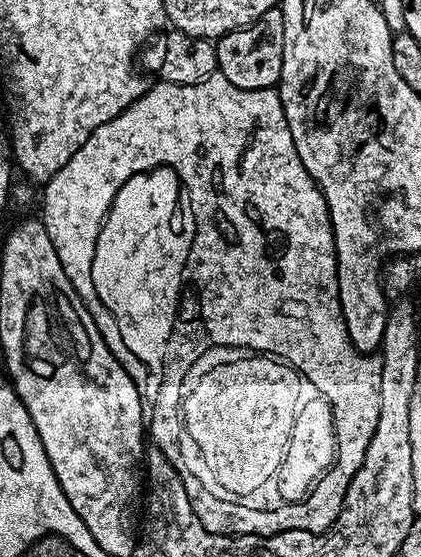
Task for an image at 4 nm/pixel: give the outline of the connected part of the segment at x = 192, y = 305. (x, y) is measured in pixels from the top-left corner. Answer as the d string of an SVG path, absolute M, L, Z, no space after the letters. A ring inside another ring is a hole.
M218 71L210 73L201 83L192 85L178 85L160 80L159 85L152 84L146 93L143 93L121 115L109 119L109 123L101 123L85 139L85 143L53 175L51 181L46 182L43 193L43 226L49 231L49 239L53 239L53 247L57 247L57 255L61 259L61 267L65 267L65 275L69 275L69 283L77 291L77 295L85 303L89 315L93 315L93 323L97 323L97 331L105 339L109 351L125 367L128 375L135 380L139 397L143 400L143 418L145 429L149 434L149 441L154 448L160 449L166 457L175 456L177 429L181 426L181 394L185 389L189 367L201 355L200 349L210 346L211 341L224 341L229 338L237 341L248 341L249 347L257 354L270 354L276 359L282 359L295 369L301 376L309 379L309 391L315 393L303 401L303 413L297 419L297 427L291 437L291 451L281 469L279 477L279 495L285 499L299 497L303 489L310 484L310 478L315 478L328 458L334 455L339 461L335 469L331 469L331 477L315 489L315 497L307 501L307 505L295 505L295 509L283 509L283 513L247 513L236 505L223 504L216 501L199 488L198 481L186 480L185 495L189 495L193 511L197 519L201 519L201 527L205 531L230 531L232 534L261 535L272 537L281 531L313 531L323 533L341 515L341 507L345 503L345 495L353 475L357 475L357 467L365 457L365 450L369 447L369 439L373 439L373 431L377 427L377 414L381 411L381 359L378 355L358 353L349 339L349 331L345 331L345 319L339 302L339 288L337 287L337 255L333 243L333 231L329 219L329 207L325 203L325 195L319 189L319 184L311 178L305 163L301 163L301 155L297 155L297 147L293 147L293 131L289 131L289 123L283 120L283 98L275 89L242 89L233 87L225 75ZM332 407L332 419L327 421L327 408ZM336 433L336 449L331 447L331 435Z

